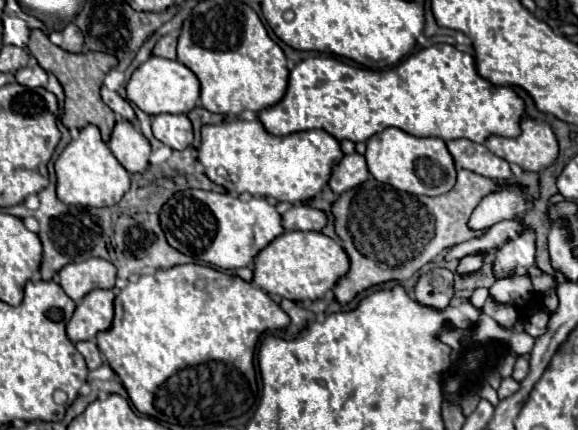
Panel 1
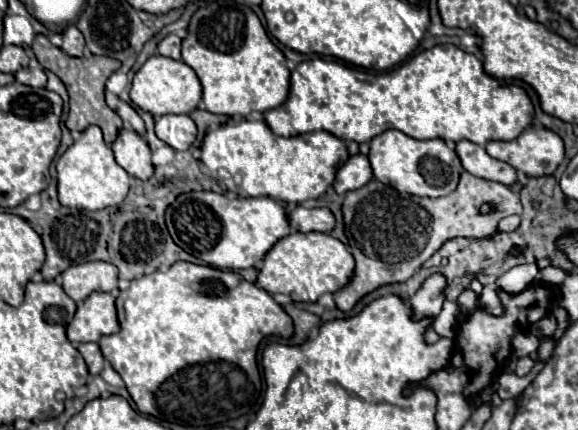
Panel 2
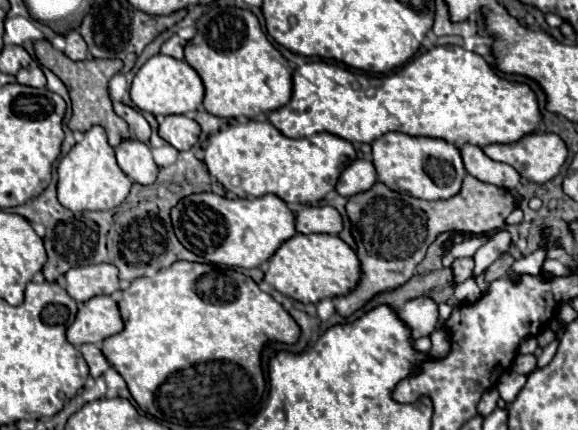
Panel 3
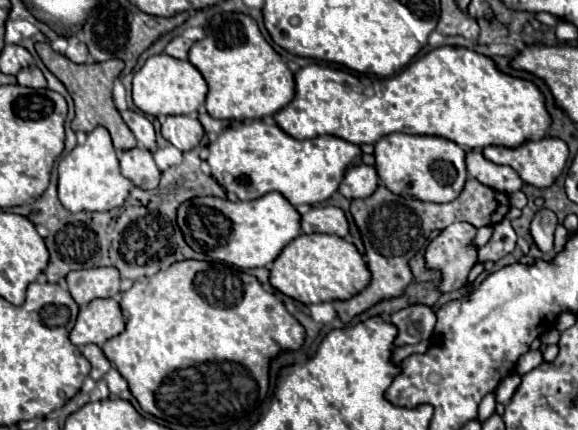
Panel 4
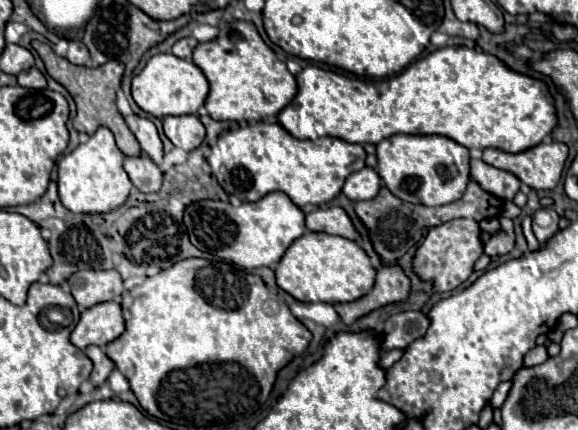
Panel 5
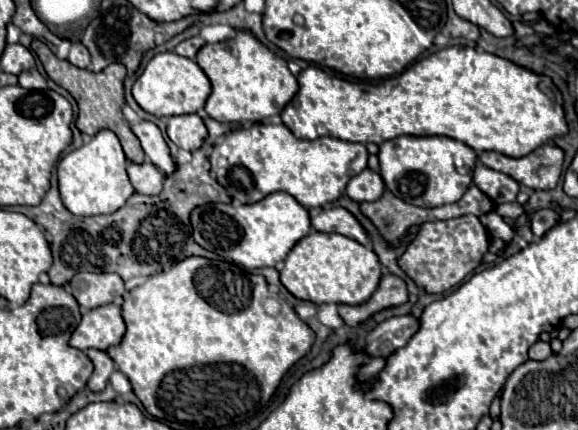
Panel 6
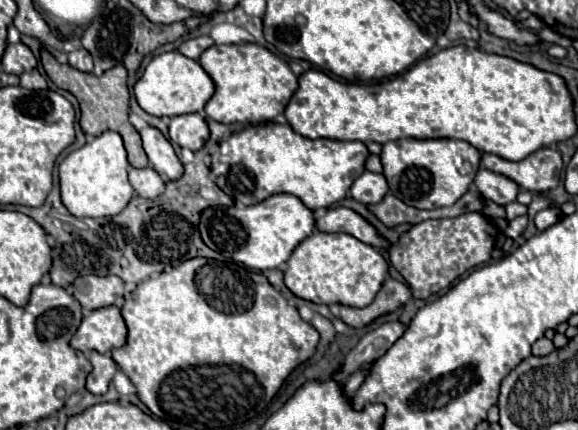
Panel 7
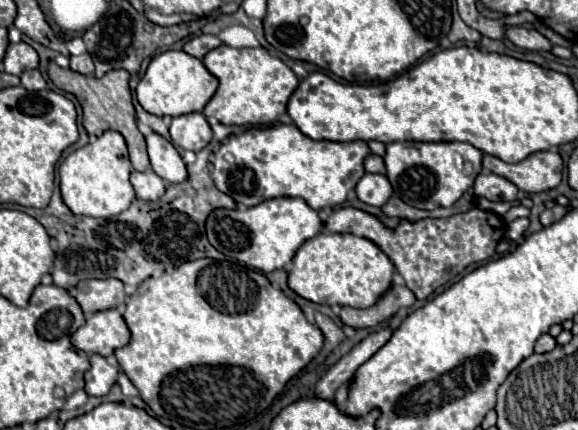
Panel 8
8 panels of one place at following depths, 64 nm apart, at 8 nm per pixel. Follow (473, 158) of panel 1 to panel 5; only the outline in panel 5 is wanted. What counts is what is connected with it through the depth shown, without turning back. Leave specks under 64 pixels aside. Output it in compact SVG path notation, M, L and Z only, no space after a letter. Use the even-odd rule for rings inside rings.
M472 160L470 162L470 174L472 180L480 184L480 188L484 188L486 192L492 192L492 196L508 202L516 196L516 192L520 190L520 180L516 176L512 176L510 172L492 168L488 164L484 164L482 160Z

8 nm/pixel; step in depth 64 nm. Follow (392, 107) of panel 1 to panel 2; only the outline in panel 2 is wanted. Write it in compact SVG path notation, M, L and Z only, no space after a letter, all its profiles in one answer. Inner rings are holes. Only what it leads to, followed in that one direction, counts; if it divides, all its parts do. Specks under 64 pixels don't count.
M454 44L434 46L378 74L334 60L312 58L298 64L290 80L288 100L264 112L272 132L286 138L326 130L342 140L362 144L394 128L420 140L470 140L484 146L490 140L518 138L534 118L534 104L524 88L486 74L478 56Z

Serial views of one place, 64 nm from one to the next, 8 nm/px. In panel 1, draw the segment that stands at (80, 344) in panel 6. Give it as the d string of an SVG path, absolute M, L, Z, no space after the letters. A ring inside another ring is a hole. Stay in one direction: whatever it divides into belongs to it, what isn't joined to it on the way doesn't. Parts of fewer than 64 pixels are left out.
M92 290L76 306L72 320L66 326L68 338L76 344L82 340L94 340L98 332L112 326L114 318L114 292L112 290Z

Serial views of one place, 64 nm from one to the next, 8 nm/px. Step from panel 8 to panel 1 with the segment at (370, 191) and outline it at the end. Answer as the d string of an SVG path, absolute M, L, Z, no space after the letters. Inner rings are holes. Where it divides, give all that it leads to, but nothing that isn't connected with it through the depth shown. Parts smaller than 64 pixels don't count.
M350 154L350 156L344 156L334 166L332 176L330 176L330 188L336 194L342 194L350 188L360 186L364 180L368 180L368 176L370 172L366 166L366 158L362 154Z

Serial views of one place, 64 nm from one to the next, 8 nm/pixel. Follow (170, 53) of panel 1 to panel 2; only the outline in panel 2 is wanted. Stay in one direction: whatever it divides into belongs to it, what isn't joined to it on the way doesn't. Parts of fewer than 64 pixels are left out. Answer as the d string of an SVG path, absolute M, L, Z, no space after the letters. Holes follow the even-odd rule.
M168 34L160 44L158 44L158 54L180 60L180 44L182 40L176 34Z

